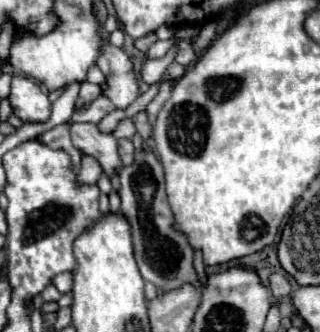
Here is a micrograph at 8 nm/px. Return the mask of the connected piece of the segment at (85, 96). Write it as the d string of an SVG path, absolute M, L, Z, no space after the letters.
M84 81L75 103L75 111L86 110L101 95L101 91L100 86Z

